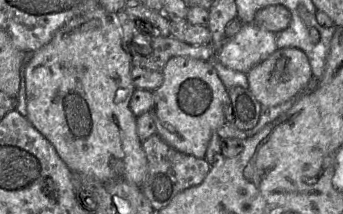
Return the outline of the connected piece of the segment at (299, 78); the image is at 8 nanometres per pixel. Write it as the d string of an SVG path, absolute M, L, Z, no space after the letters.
M280 48L252 67L246 74L248 89L262 107L274 107L294 100L307 87L312 76L306 54L299 48Z

